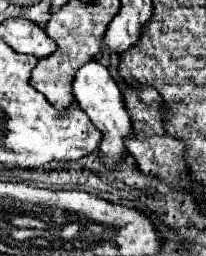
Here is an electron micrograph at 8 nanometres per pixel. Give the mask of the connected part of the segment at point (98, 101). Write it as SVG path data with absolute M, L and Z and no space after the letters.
M89 60L85 62L73 82L73 96L75 96L75 102L85 110L85 114L89 116L89 120L95 124L97 130L101 130L103 134L103 140L101 140L101 158L107 166L115 166L121 158L125 158L125 144L123 144L123 138L131 136L133 134L133 128L131 128L131 120L129 120L129 114L125 112L125 106L123 106L123 96L121 96L121 90L119 86L115 84L115 80L111 78L109 70L97 62L97 60Z

